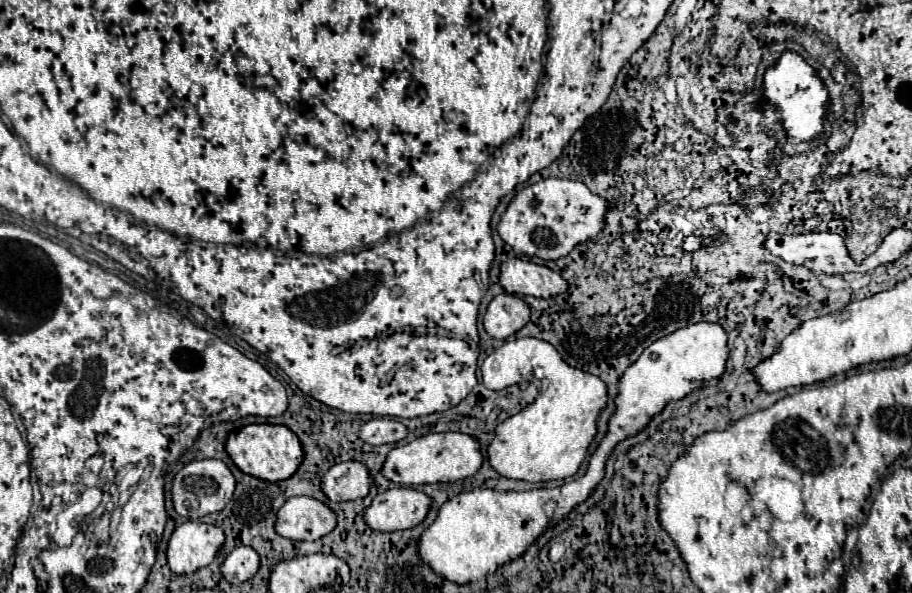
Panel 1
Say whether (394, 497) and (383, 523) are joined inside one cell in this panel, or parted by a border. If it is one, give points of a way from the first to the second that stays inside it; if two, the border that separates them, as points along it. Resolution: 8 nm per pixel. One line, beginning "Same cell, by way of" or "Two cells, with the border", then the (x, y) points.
Same cell, by way of (382, 518)

